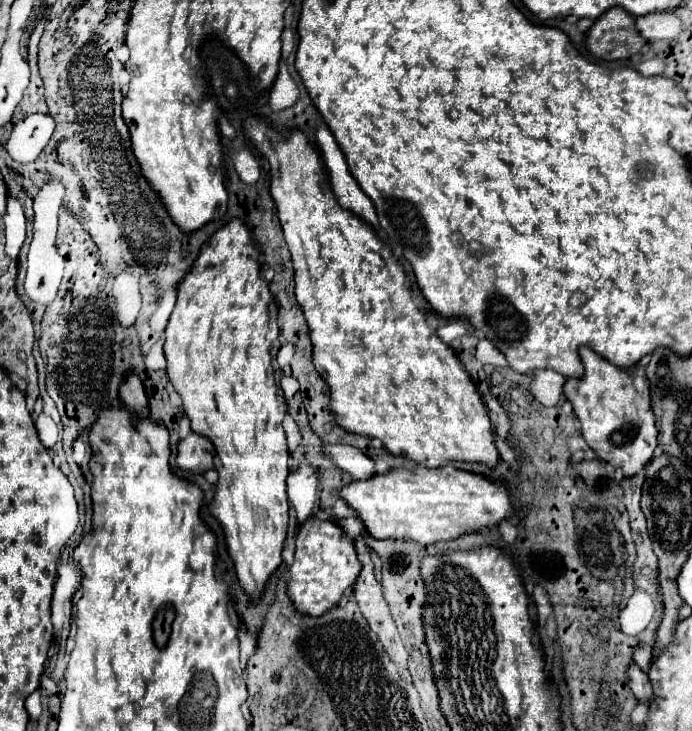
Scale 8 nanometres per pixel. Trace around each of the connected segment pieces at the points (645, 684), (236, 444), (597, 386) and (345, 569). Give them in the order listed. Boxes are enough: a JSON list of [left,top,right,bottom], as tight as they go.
[[628,663,654,703],[164,219,288,597],[564,347,658,477],[286,517,360,615]]

